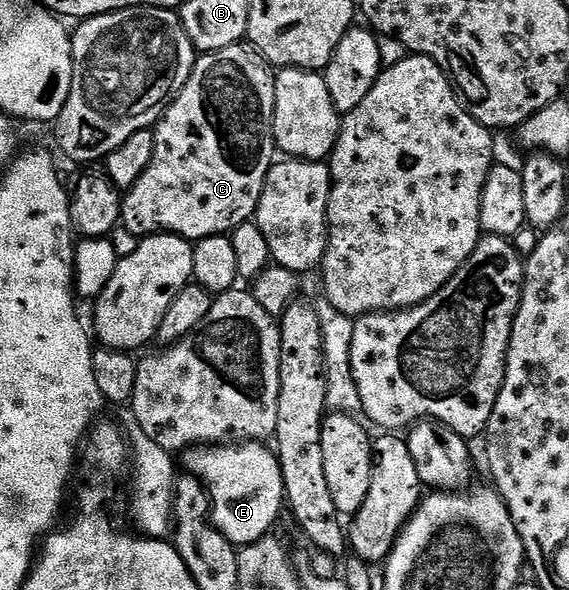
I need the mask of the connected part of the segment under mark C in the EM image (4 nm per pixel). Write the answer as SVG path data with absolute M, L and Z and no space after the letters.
M245 42L199 54L184 89L153 128L152 161L140 181L125 192L121 226L126 226L137 237L165 233L197 241L213 235L229 236L241 223L251 222L258 213L264 181L276 162L275 78L275 72L262 54Z

